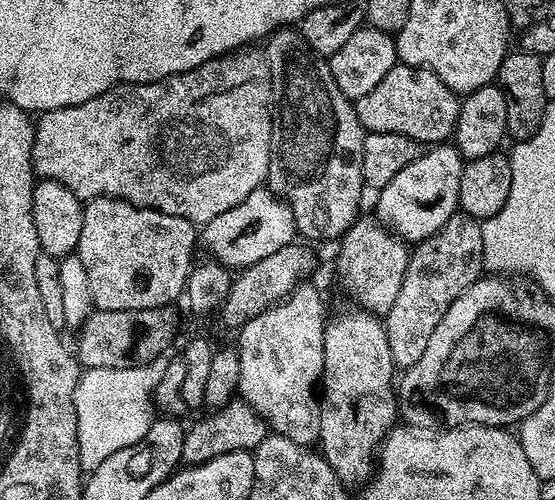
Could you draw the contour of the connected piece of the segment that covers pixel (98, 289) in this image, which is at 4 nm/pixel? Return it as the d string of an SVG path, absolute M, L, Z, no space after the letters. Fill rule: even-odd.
M91 198L84 203L83 212L83 232L79 235L79 244L75 253L79 260L83 260L83 269L87 271L87 281L91 283L91 296L93 305L98 310L142 310L143 308L159 308L176 303L177 297L185 294L185 283L189 280L189 272L194 265L193 245L198 245L199 230L196 225L179 216L167 216L158 210L148 210L142 206L133 206L129 202L124 202L118 198Z

